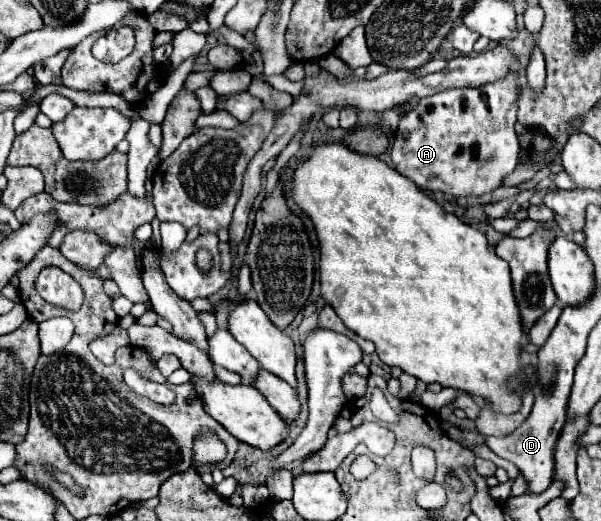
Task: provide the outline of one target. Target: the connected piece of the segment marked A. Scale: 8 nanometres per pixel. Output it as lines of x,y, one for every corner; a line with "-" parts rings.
511,72
505,78
479,88
449,88
421,98
417,110
411,110
399,122
391,152
395,170
411,178
421,190
449,196
485,196
501,188
503,178
509,176
519,162
519,140
515,134
519,104
517,76
519,74

